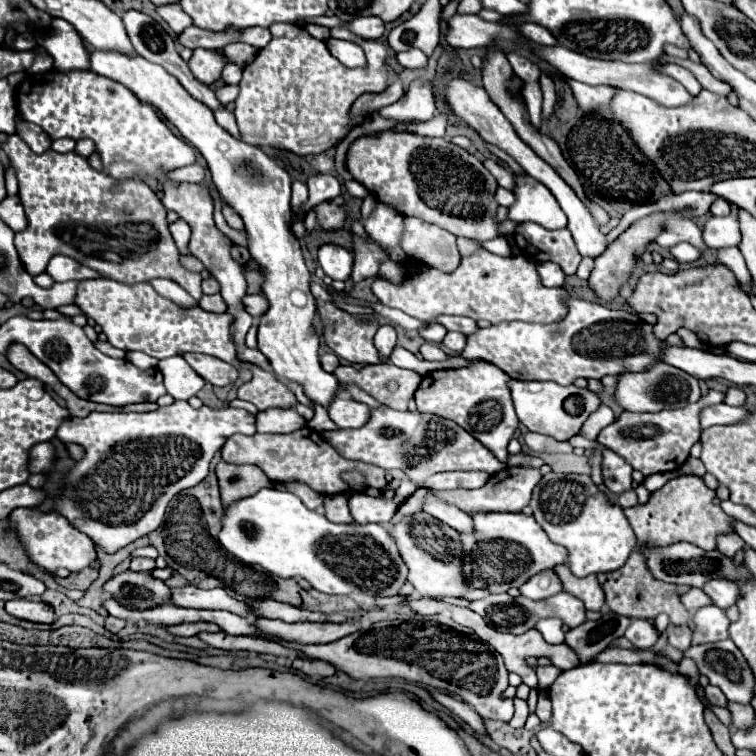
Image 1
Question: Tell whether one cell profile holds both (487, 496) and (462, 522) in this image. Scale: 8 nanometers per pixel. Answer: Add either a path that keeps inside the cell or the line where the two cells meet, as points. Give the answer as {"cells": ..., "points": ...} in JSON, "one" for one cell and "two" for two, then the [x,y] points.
{"cells":"two","points":[[434,492],[445,502],[454,504],[463,512],[471,515]]}

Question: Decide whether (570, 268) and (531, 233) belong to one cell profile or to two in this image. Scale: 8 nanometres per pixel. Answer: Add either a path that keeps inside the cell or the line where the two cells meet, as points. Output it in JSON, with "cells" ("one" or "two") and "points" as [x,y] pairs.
{"cells":"one","points":[[551,249]]}

